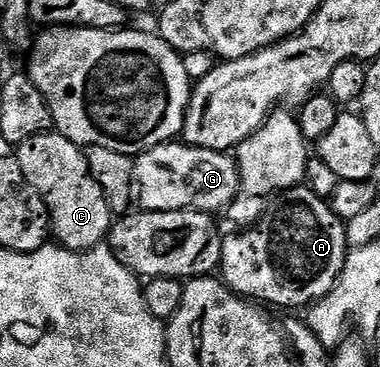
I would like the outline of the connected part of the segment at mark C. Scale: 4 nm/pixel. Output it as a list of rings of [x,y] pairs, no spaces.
[[[57,131],[41,133],[17,146],[24,179],[44,199],[50,212],[52,237],[64,249],[85,251],[99,248],[107,240],[112,214],[104,191],[90,174],[85,152]]]

